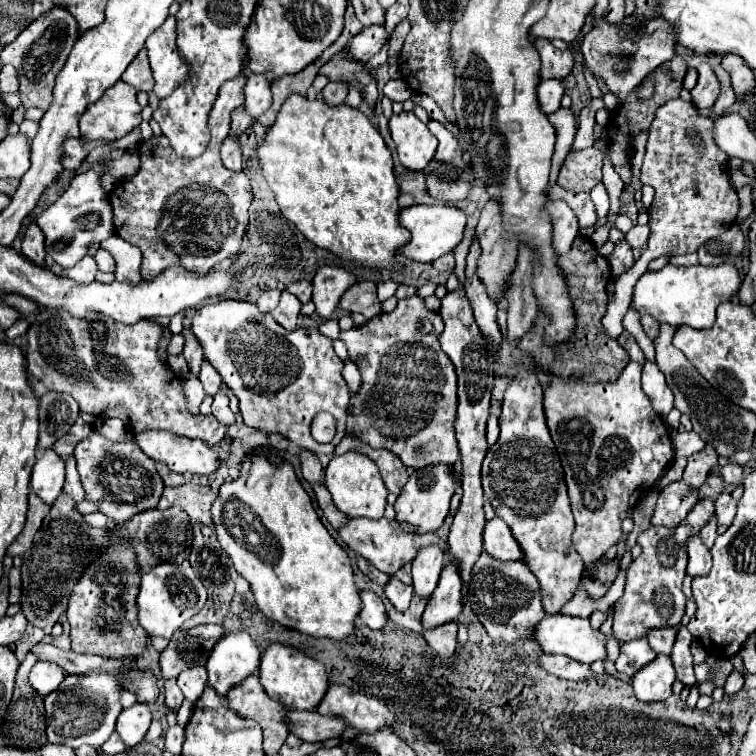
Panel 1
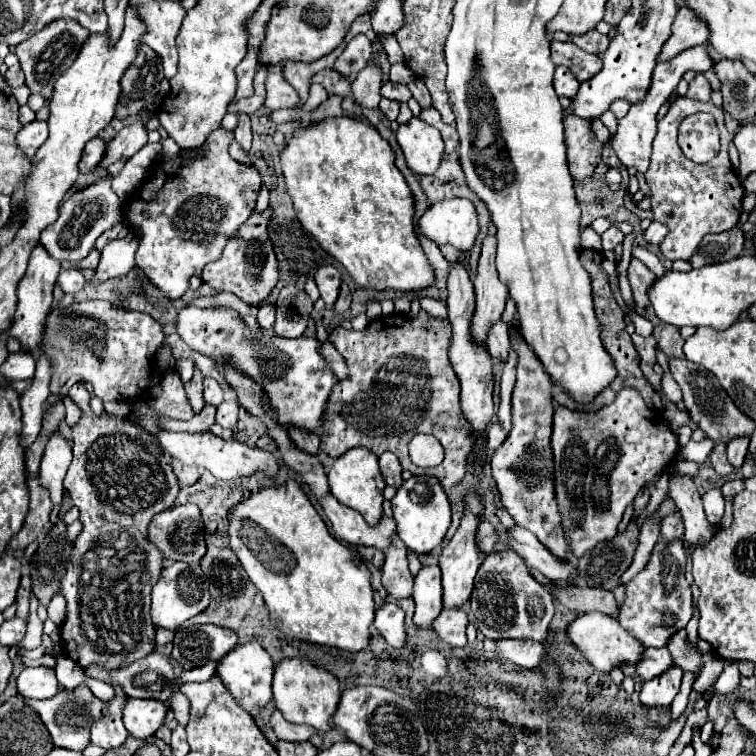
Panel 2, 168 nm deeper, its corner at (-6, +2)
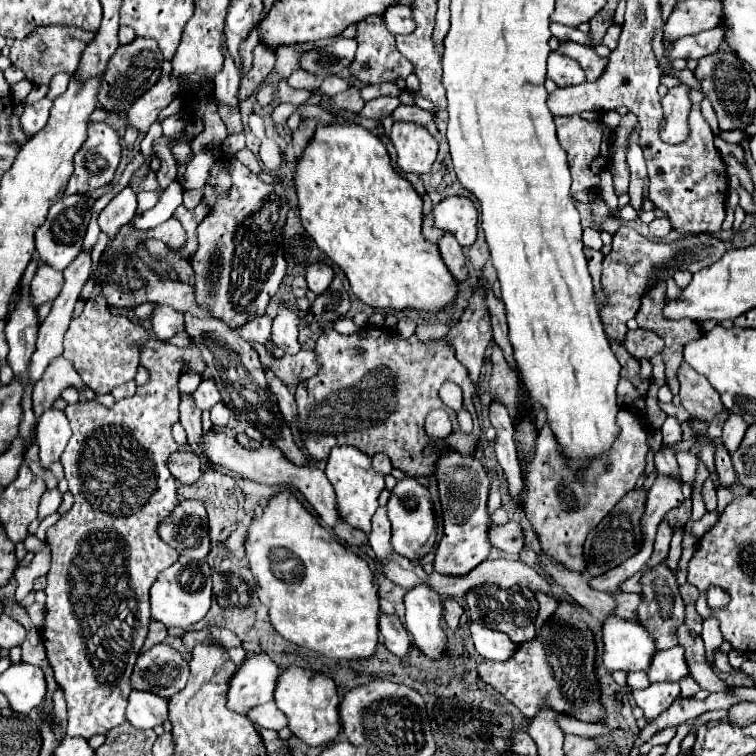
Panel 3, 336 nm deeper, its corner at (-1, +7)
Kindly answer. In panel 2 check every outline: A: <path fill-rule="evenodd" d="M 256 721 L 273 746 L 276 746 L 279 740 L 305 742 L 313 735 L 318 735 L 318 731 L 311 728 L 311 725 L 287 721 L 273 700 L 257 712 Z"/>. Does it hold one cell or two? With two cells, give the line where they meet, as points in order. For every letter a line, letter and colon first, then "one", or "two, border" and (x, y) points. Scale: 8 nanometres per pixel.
A: two, border (276, 708), (270, 717), (270, 726), (279, 739)

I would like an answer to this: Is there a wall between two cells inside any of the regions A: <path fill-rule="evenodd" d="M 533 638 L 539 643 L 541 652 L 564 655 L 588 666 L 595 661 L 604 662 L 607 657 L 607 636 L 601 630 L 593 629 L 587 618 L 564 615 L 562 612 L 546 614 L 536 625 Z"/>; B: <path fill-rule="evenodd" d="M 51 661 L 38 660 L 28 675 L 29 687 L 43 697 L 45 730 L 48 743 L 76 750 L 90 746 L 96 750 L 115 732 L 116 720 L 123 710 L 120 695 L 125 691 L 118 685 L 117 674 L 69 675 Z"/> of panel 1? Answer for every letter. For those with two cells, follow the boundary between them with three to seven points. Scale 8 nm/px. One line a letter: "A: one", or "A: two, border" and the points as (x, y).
A: one
B: two, border (65, 675), (59, 685), (43, 697)

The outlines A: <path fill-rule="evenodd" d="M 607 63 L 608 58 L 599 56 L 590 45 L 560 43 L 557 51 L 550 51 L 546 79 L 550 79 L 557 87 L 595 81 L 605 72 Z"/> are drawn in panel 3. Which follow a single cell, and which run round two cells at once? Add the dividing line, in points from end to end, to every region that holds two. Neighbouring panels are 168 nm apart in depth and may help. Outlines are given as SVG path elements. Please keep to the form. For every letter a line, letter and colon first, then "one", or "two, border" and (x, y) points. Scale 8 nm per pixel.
A: two, border (556, 51), (563, 52), (572, 57), (583, 70), (586, 80)

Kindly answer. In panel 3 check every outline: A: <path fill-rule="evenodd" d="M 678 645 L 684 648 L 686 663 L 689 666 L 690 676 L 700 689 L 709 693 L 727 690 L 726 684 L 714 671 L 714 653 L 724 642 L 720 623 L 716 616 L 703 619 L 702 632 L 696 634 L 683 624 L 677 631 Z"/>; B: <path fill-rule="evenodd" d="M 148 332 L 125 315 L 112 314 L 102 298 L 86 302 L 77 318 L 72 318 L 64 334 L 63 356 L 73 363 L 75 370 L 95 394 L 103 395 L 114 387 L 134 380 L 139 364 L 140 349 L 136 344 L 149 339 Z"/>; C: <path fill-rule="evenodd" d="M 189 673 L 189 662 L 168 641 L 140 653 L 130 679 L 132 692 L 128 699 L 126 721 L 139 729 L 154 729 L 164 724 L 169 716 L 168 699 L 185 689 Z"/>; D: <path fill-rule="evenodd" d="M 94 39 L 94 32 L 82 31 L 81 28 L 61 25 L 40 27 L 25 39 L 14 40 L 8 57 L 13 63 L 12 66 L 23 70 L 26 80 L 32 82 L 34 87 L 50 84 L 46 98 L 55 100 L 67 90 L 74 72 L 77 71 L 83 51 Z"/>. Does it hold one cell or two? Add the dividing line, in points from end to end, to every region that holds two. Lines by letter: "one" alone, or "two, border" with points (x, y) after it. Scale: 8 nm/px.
A: two, border (700, 634), (705, 655), (710, 663)
B: one
C: two, border (132, 689), (151, 691), (167, 699)
D: two, border (72, 75), (66, 71), (58, 72), (49, 81), (50, 83)

